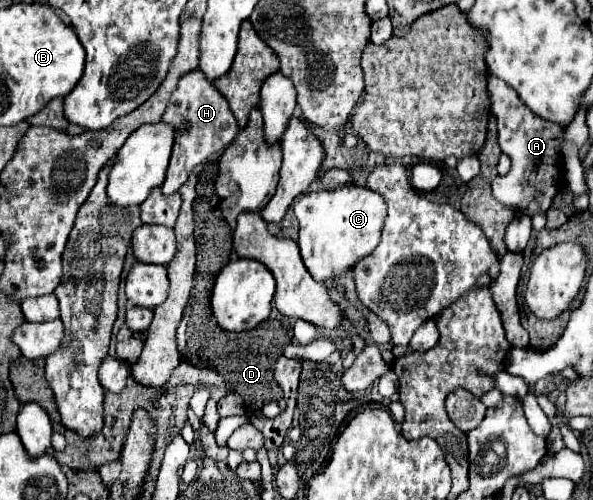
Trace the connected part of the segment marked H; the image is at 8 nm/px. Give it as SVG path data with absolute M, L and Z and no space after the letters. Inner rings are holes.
M199 69L187 73L179 81L179 87L167 105L163 121L173 125L173 129L175 129L173 153L171 153L167 177L163 183L165 195L175 193L187 181L187 177L195 169L195 165L207 161L213 153L223 151L229 143L233 143L233 139L239 133L237 121L227 105L227 99L211 85L211 81Z

